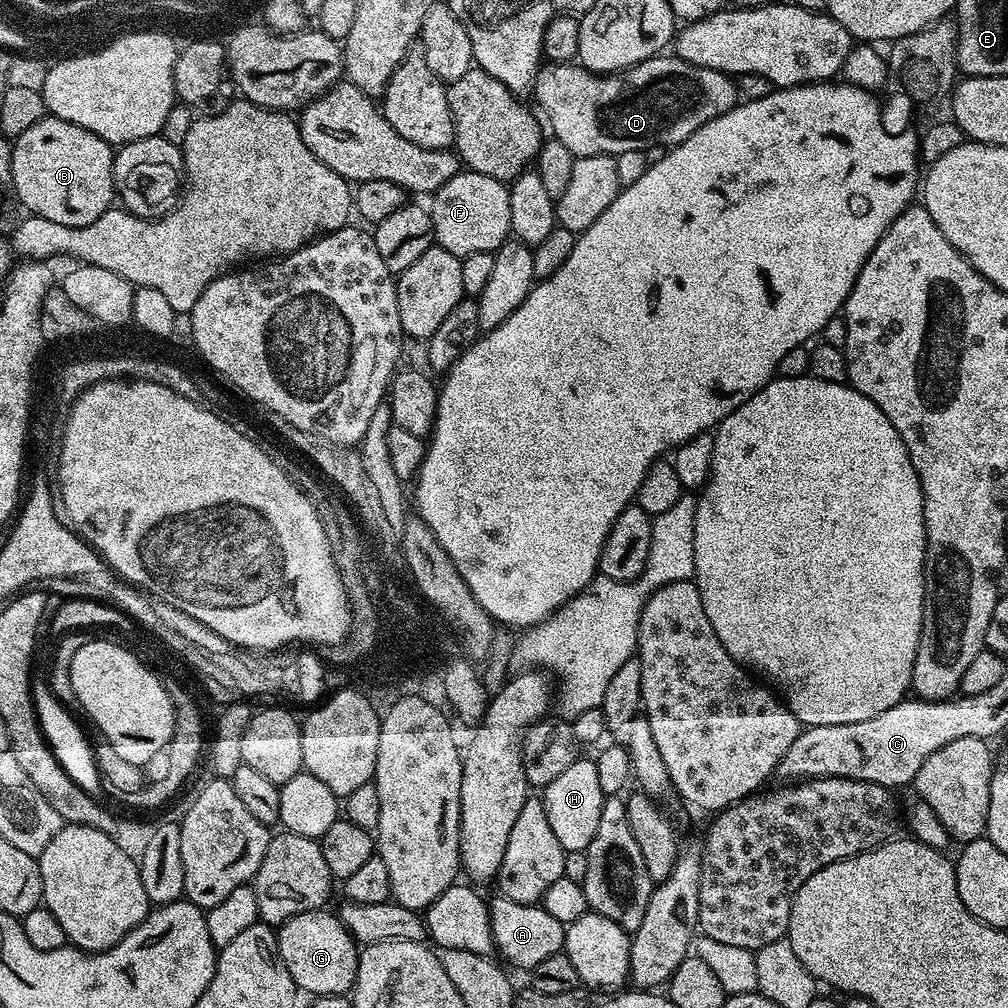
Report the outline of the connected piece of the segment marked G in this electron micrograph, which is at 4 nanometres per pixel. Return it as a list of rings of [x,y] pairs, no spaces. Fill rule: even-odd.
[[[317,910],[306,914],[294,914],[284,924],[275,929],[278,942],[278,954],[282,954],[282,962],[286,962],[286,970],[290,970],[290,978],[294,978],[297,989],[301,993],[309,992],[309,997],[343,996],[351,993],[356,983],[358,945],[335,911]]]

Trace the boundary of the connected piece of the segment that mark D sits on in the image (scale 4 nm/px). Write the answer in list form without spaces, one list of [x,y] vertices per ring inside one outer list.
[[[675,54],[651,56],[650,59],[618,73],[599,74],[576,62],[547,63],[536,74],[532,92],[548,116],[551,135],[558,139],[574,157],[598,157],[647,151],[652,146],[672,148],[681,144],[707,120],[729,112],[738,103],[737,81],[727,72],[699,68]]]

